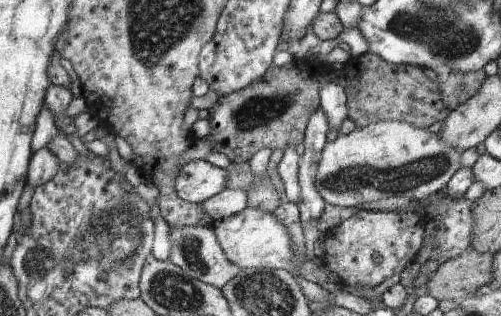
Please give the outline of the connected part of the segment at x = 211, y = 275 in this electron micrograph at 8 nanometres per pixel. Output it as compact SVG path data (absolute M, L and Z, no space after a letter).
M198 225L178 228L170 226L170 230L172 252L169 260L184 272L190 274L192 278L218 288L224 288L241 271L241 268L230 262L230 259L226 256L214 227Z

